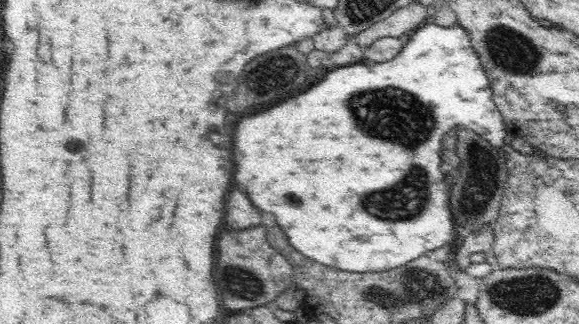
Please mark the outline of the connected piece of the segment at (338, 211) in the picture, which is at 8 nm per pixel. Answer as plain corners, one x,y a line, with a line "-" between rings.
430,21
415,29
415,33
405,38
404,47
396,57
380,62
380,65
366,67
366,65
350,65
340,67
326,75
322,83
312,87
310,91
288,99
264,113
240,119
234,137
234,163
236,163
236,183
242,185
256,207
276,215
280,227
284,227
289,245
296,248
301,255
316,260
320,265
327,265
336,270
346,272
383,272
391,270
406,263
413,262
417,257
423,256
427,251
434,251
438,247
450,247
454,239
454,217
450,213
450,189
444,183
444,176
440,168
442,162
443,136
450,129
468,128
480,134
484,139
498,149
506,144
508,129
504,127
501,113
493,102
493,89
490,87
488,73
481,67
479,55
473,51
472,40
468,32
456,24
452,27
443,27

